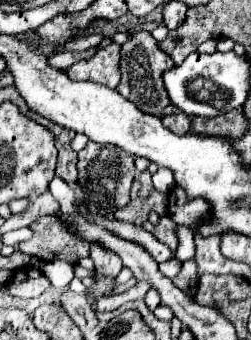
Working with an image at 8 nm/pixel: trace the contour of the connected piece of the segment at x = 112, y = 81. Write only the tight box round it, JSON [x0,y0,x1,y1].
[68,43,120,89]

